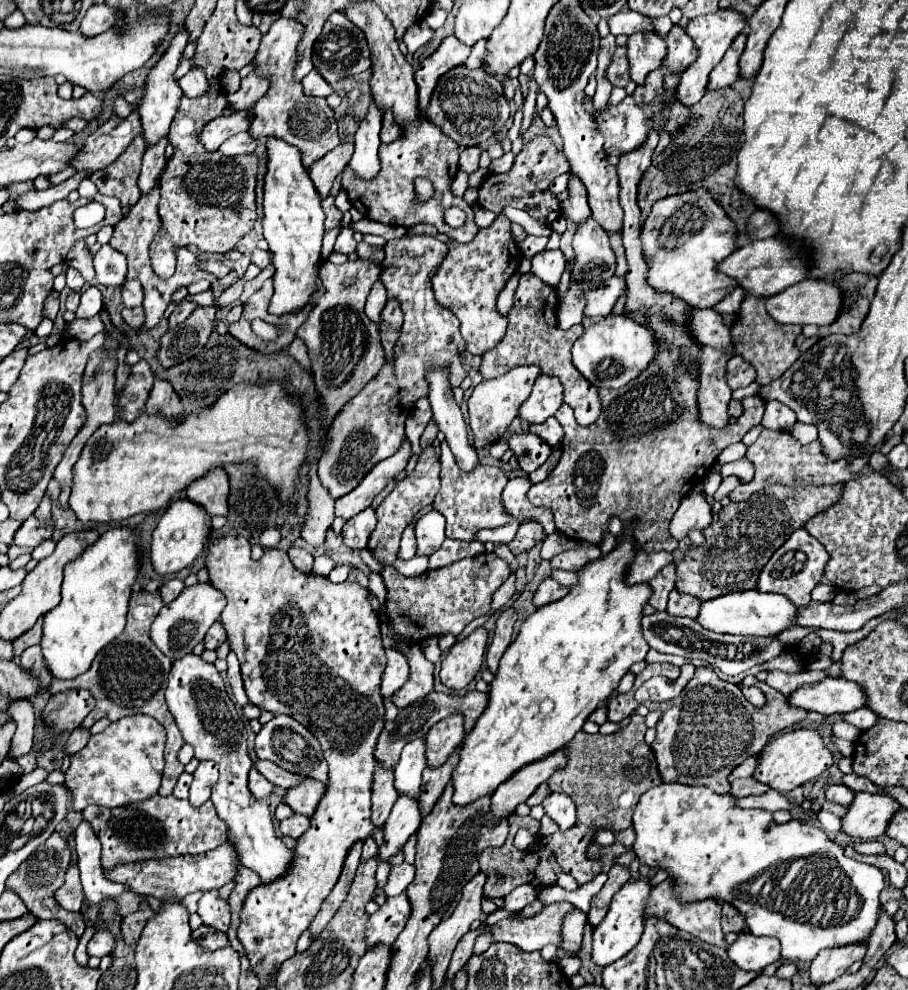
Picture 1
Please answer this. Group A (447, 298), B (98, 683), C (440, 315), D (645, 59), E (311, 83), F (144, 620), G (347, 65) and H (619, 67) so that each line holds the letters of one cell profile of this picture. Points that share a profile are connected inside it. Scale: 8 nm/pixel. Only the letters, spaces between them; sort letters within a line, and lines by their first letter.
A
B F
C
D
E
G
H

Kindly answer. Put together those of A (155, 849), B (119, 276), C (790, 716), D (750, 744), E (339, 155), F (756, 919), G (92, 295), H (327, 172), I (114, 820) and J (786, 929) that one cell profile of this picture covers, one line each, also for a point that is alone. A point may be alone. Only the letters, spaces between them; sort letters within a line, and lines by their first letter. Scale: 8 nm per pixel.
A I
B
C D
E H
F J
G

